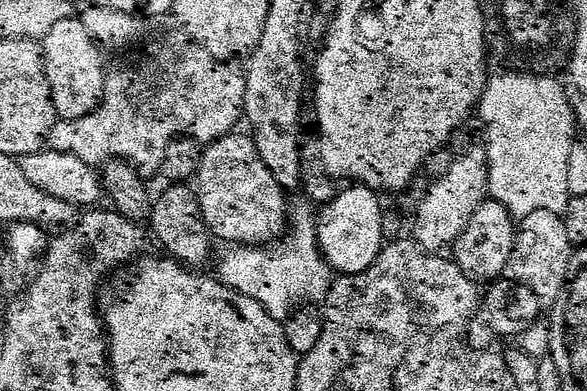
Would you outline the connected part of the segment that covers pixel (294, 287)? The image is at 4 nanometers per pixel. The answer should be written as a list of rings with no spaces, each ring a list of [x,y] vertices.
[[[294,205],[289,216],[289,235],[270,246],[231,246],[219,264],[218,279],[261,302],[274,320],[283,322],[303,296],[318,301],[327,295],[333,272],[324,260],[316,240],[316,217],[305,205]]]

